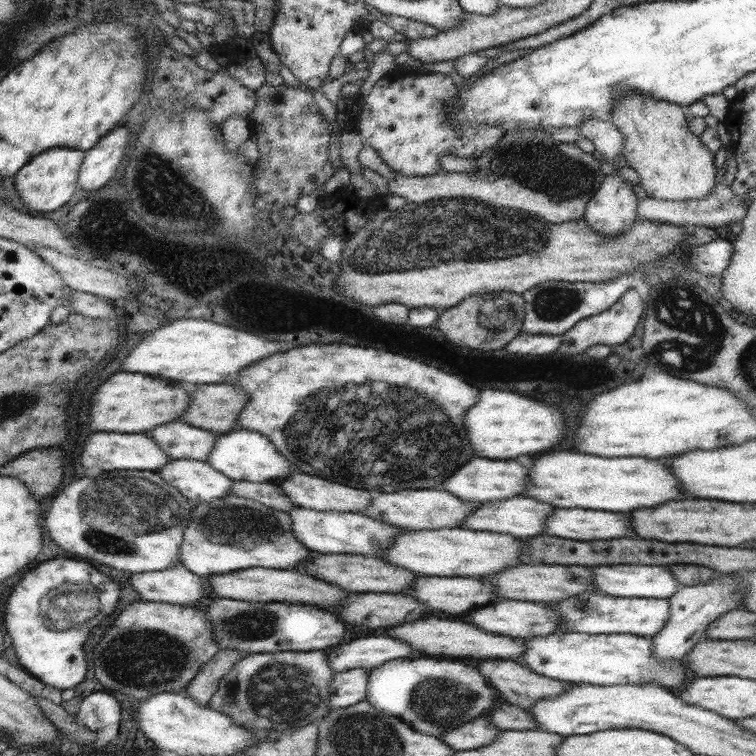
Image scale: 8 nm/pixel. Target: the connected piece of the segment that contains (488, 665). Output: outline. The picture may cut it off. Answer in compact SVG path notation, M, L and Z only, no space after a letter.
M477 659L477 670L485 682L501 694L503 702L522 709L528 709L535 701L553 697L572 686L569 682L529 672L525 666L510 659Z

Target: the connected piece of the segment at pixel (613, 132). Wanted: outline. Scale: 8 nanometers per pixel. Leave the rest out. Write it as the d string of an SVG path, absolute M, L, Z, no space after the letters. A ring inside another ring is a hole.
M581 120L578 134L583 134L594 150L597 150L608 163L621 162L621 148L623 148L623 135L610 120Z

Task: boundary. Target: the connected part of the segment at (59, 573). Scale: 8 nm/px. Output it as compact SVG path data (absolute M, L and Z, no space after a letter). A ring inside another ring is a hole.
M55 558L55 560L49 560L49 562L43 562L43 564L37 564L33 567L33 570L21 578L17 586L14 586L10 596L6 602L6 614L5 614L5 628L10 638L12 639L12 646L18 657L19 666L25 669L31 676L38 678L41 682L45 682L47 686L53 686L53 688L59 688L59 690L69 690L69 688L75 688L77 684L81 684L87 676L87 656L85 656L85 642L89 640L89 634L95 630L97 624L101 624L101 620L109 614L117 614L117 602L121 602L121 586L117 586L117 582L113 582L113 578L107 578L103 576L97 568L93 568L91 564L87 562L79 562L79 560L67 560L67 558Z

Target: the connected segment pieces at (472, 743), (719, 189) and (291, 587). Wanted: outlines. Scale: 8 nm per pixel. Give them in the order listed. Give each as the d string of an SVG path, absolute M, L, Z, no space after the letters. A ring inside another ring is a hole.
M481 716L447 730L441 738L455 751L473 750L491 744L499 731L485 716Z
M723 182L713 186L713 190L699 200L683 201L662 201L649 197L637 199L637 218L647 220L647 222L661 222L661 224L673 224L673 226L691 227L705 226L707 228L716 228L723 225L731 225L739 222L745 217L746 197L737 197L730 187Z
M265 568L236 570L227 574L211 574L207 576L207 584L211 594L219 599L239 599L245 602L279 602L286 605L315 604L315 606L335 606L343 602L347 592L337 590L337 586L329 586L325 582L304 576L300 572L287 570L265 570Z

